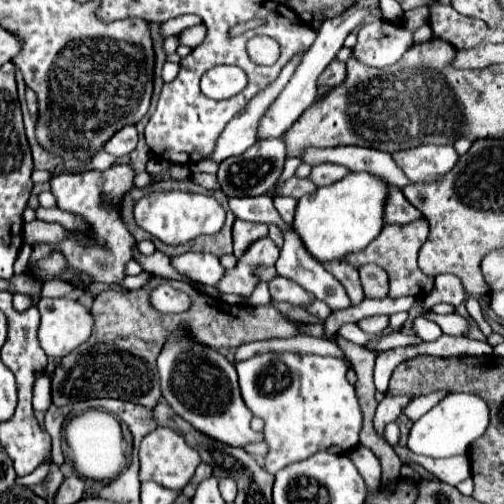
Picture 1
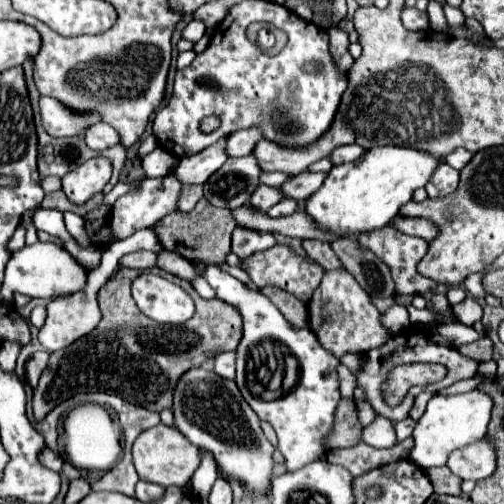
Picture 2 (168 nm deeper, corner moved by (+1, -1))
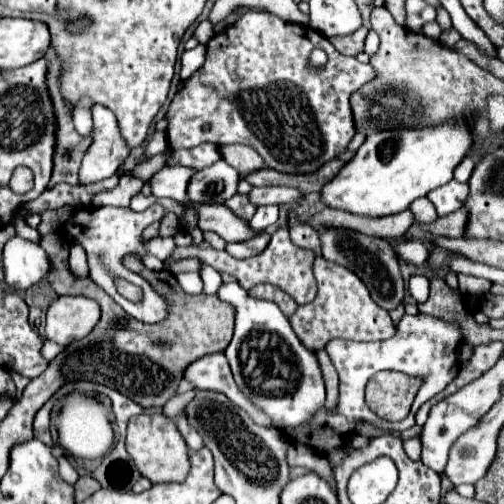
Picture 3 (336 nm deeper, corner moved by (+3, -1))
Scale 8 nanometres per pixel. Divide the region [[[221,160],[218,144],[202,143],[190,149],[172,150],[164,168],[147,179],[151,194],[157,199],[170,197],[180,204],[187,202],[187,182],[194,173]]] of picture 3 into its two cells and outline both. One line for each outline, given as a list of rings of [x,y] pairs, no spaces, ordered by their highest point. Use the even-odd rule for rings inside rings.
[[[207,142],[190,149],[172,150],[168,154],[165,166],[180,165],[183,168],[196,169],[197,172],[218,160],[221,160],[218,144]]]
[[[164,166],[147,179],[151,194],[157,199],[170,197],[180,204],[187,202],[187,182],[196,169],[178,166]]]

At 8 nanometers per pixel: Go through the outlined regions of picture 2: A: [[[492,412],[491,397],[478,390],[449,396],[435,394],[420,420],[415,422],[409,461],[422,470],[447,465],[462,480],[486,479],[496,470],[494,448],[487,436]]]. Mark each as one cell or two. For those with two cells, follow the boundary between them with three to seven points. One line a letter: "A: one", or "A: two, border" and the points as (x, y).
A: two, border (486, 436), (484, 435), (474, 442), (455, 449), (448, 456), (447, 464)

